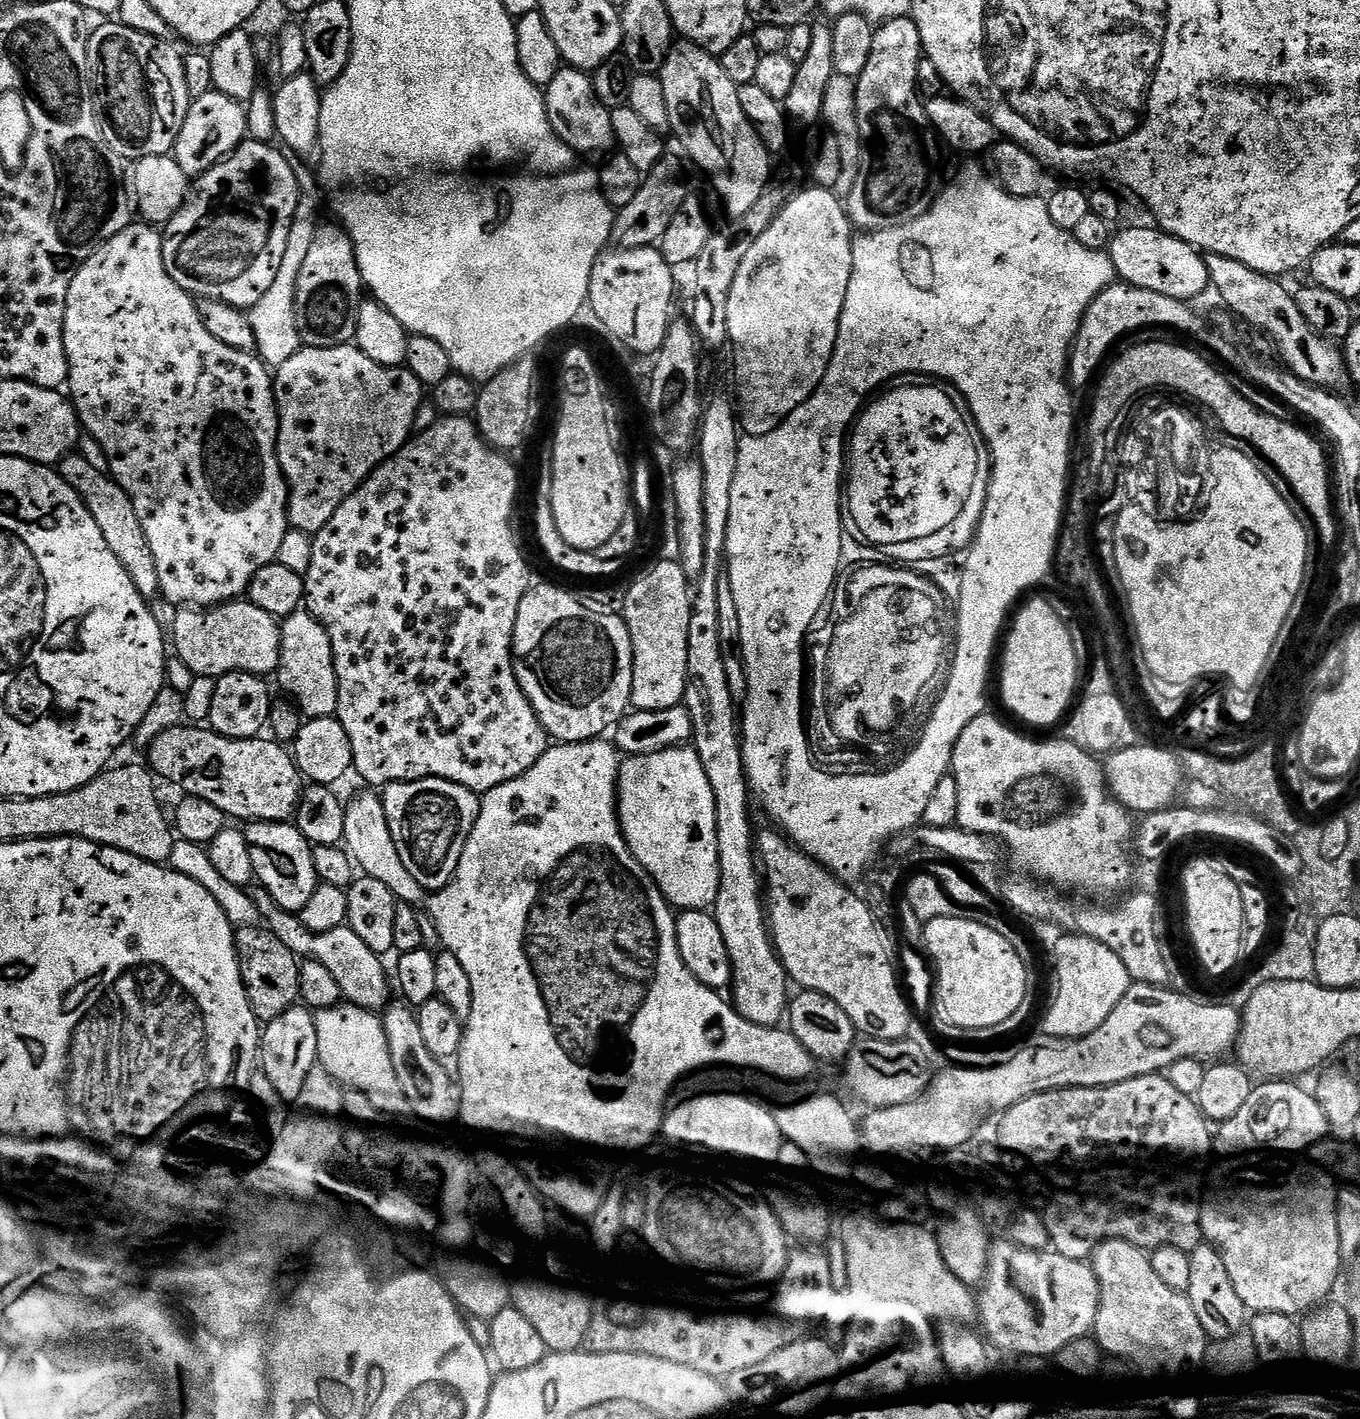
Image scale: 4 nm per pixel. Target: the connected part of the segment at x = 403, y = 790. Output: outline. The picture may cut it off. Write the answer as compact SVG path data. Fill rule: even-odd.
M431 776L425 780L399 780L396 784L383 785L382 799L384 817L402 858L402 866L410 870L421 889L446 887L456 872L462 850L480 813L481 797L452 780Z

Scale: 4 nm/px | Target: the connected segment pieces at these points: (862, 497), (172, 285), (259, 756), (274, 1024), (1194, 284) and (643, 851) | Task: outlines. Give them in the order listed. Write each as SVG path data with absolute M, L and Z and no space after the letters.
M924 382L921 388L896 388L893 392L885 391L883 393L885 396L881 400L873 399L861 411L850 436L850 463L846 468L846 501L851 506L856 522L860 525L861 532L867 537L867 541L880 541L882 546L888 549L893 560L901 565L918 565L924 560L940 562L945 559L943 556L948 556L951 552L963 553L971 545L972 539L976 536L976 527L980 525L982 510L986 506L988 477L992 471L992 461L984 443L984 437L979 431L974 430L969 417L962 411L961 405L959 403L956 405L942 389L931 388L928 384L931 383Z
M133 222L126 230L114 234L114 238L90 254L90 258L74 274L74 282L70 282L70 294L66 298L64 345L68 359L66 388L72 405L76 407L83 431L92 436L98 446L102 446L112 479L120 483L122 490L126 490L134 502L138 522L142 522L146 542L150 542L150 554L154 554L154 562L158 566L160 596L175 606L215 606L243 597L254 574L258 574L262 566L276 563L282 538L286 538L290 530L288 483L284 480L284 471L280 468L276 453L280 415L276 413L274 380L264 361L259 355L225 346L214 338L214 334L210 334L210 330L206 330L206 326L202 326L196 300L182 290L166 270L163 235L144 222Z
M179 726L166 730L154 738L151 747L147 749L147 763L157 777L169 780L181 788L181 793L198 798L206 798L206 802L214 802L224 812L225 817L243 822L257 820L291 821L300 805L302 795L302 777L296 767L293 753L288 752L280 744L272 740L257 738L255 740L231 740L219 736L217 732L204 726Z
M307 1007L287 1008L263 1025L262 1047L259 1054L263 1066L262 1071L274 1082L281 1096L299 1097L310 1070L317 1065L318 1057L318 1031L315 1030L315 1015Z
M1159 227L1124 228L1115 233L1106 251L1112 257L1114 270L1123 283L1133 284L1142 290L1154 290L1154 294L1166 294L1166 298L1178 298L1188 302L1191 296L1200 296L1210 288L1204 256L1186 242L1174 238Z
M681 746L667 748L654 754L628 756L620 766L620 782L618 785L618 815L620 828L624 831L626 842L638 858L638 862L650 874L653 882L660 887L662 894L676 910L708 910L713 907L718 898L718 838L716 837L716 819L714 818L714 790L710 790L710 781L706 778L706 770L702 770L702 762L695 748Z

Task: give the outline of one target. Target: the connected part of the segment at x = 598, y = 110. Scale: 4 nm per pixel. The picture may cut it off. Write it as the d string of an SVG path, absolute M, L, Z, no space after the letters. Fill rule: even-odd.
M567 66L561 67L560 72L554 74L554 82L550 82L547 88L543 89L543 93L550 126L554 126L558 138L581 157L596 156L599 152L608 154L617 147L618 141L612 121L613 109L598 102L598 94L594 94L589 73Z

